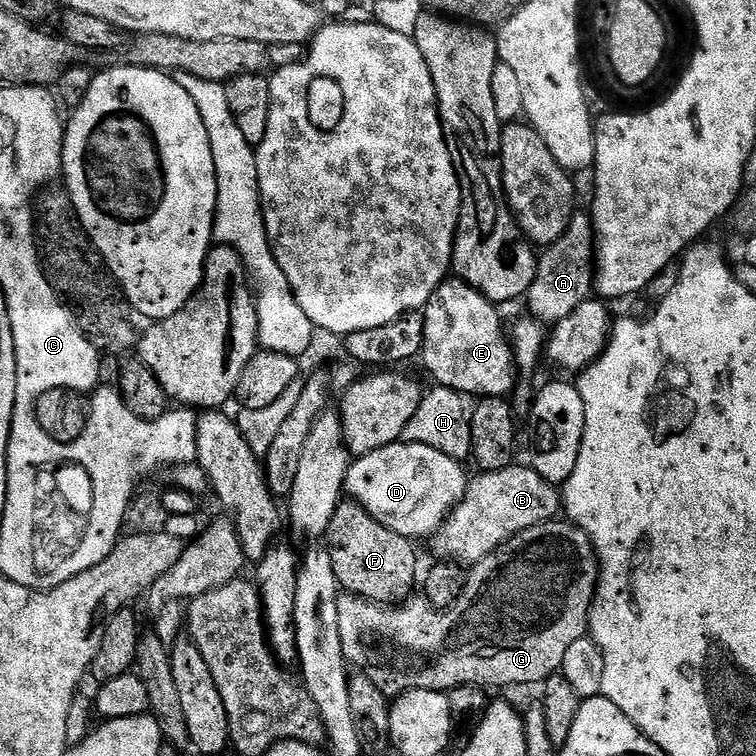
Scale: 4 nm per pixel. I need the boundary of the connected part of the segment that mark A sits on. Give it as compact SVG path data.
M573 213L562 238L537 259L536 276L526 297L531 317L545 326L557 325L591 297L595 285L595 232L589 213Z

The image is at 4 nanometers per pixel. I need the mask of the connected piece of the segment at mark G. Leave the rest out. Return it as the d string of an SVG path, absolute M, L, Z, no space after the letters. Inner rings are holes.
M564 518L545 520L538 526L530 526L530 530L522 530L514 538L507 540L498 550L494 550L486 558L471 565L458 597L453 604L447 605L445 616L440 616L441 609L423 595L413 594L403 602L377 602L365 596L356 596L353 592L345 591L338 598L338 634L342 638L344 659L353 669L359 670L368 680L388 698L396 698L414 688L430 688L436 692L447 693L450 688L463 684L475 684L478 688L508 688L511 684L543 685L544 681L560 672L562 658L566 650L570 650L570 642L578 642L578 638L588 636L592 618L592 603L596 597L596 584L600 581L600 562L596 559L596 551L592 540L580 527Z

